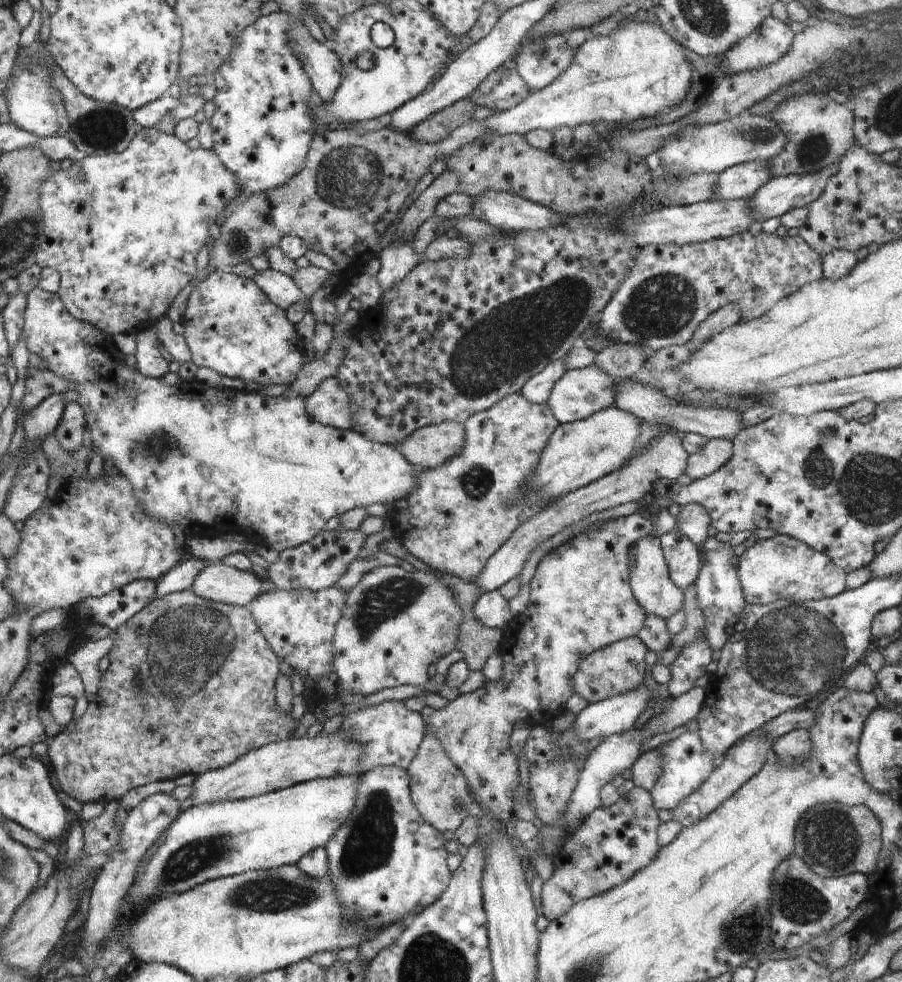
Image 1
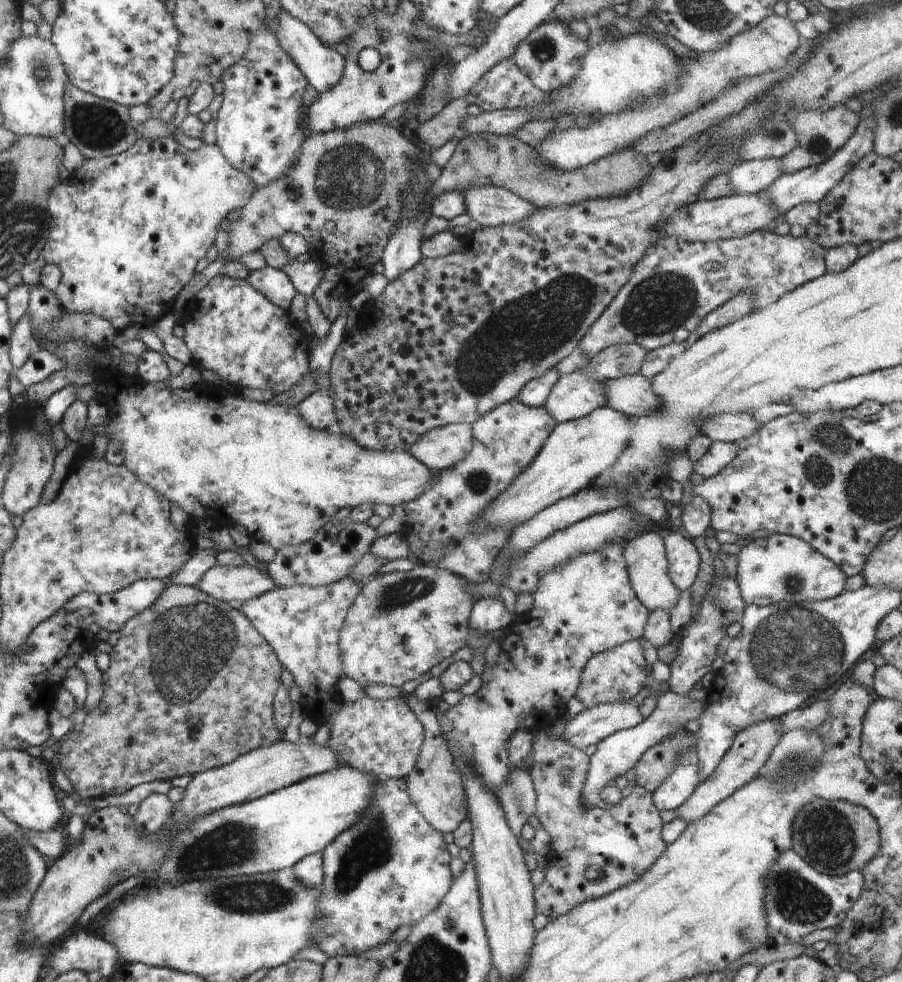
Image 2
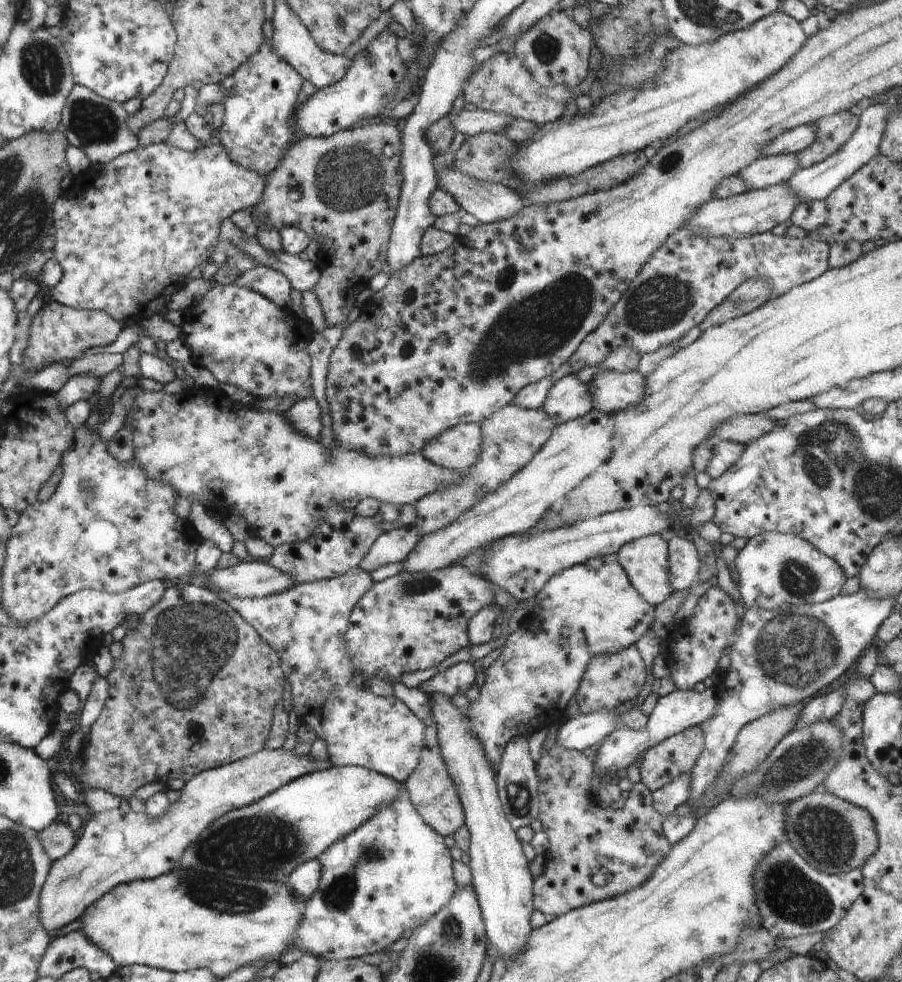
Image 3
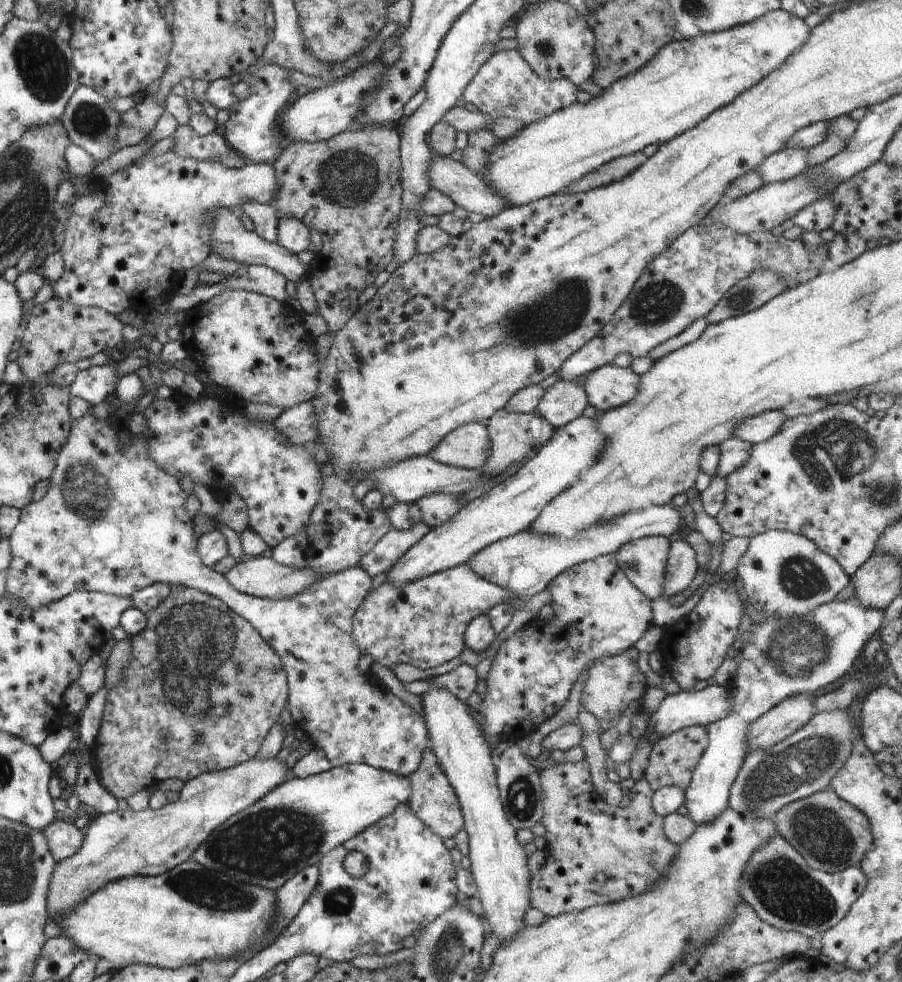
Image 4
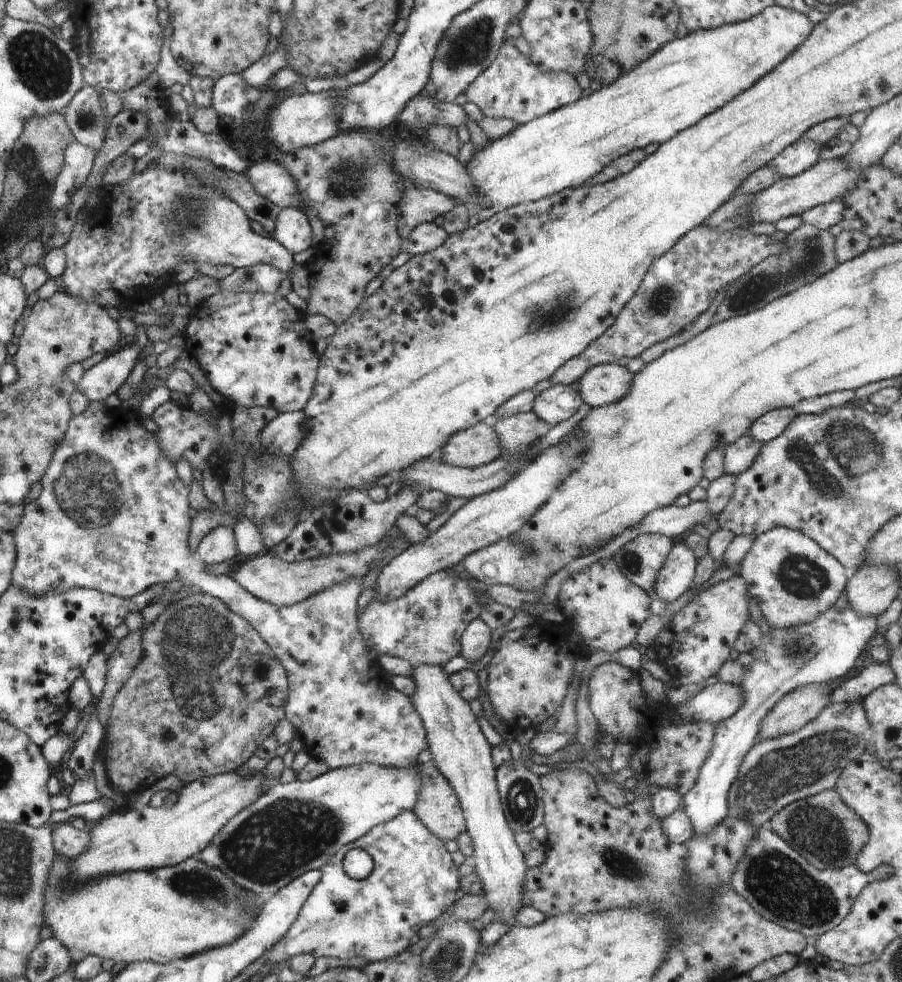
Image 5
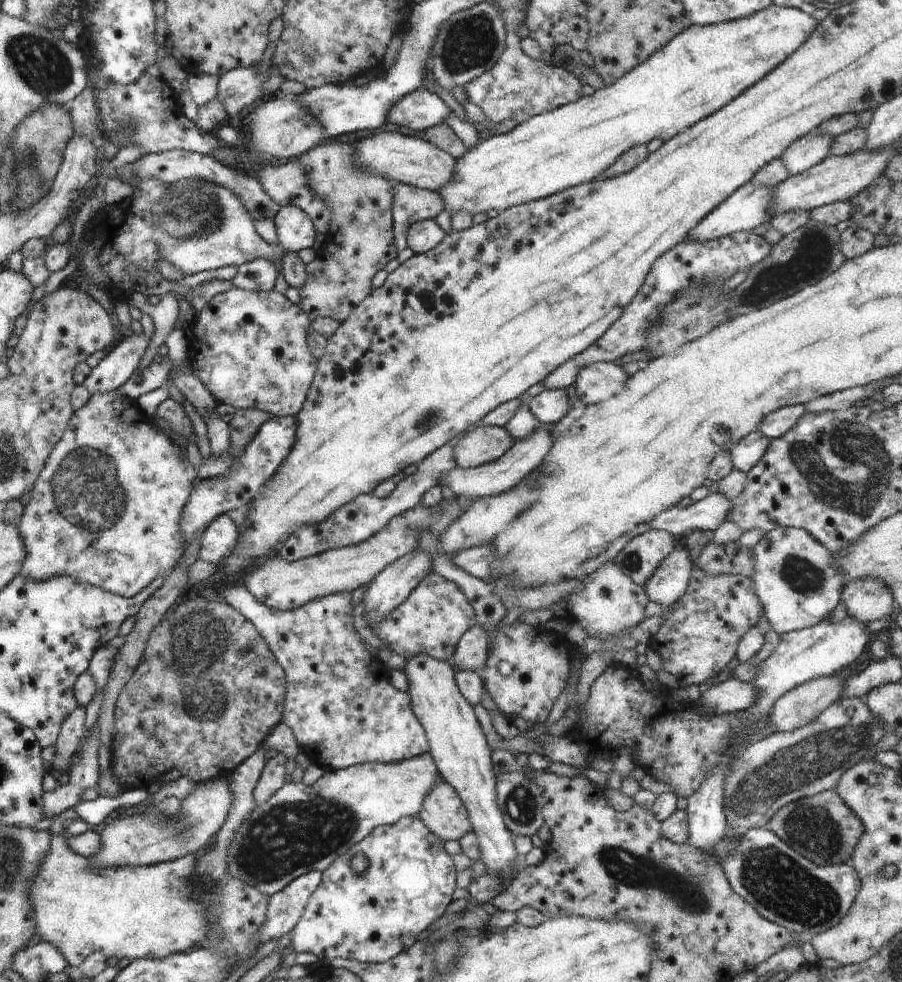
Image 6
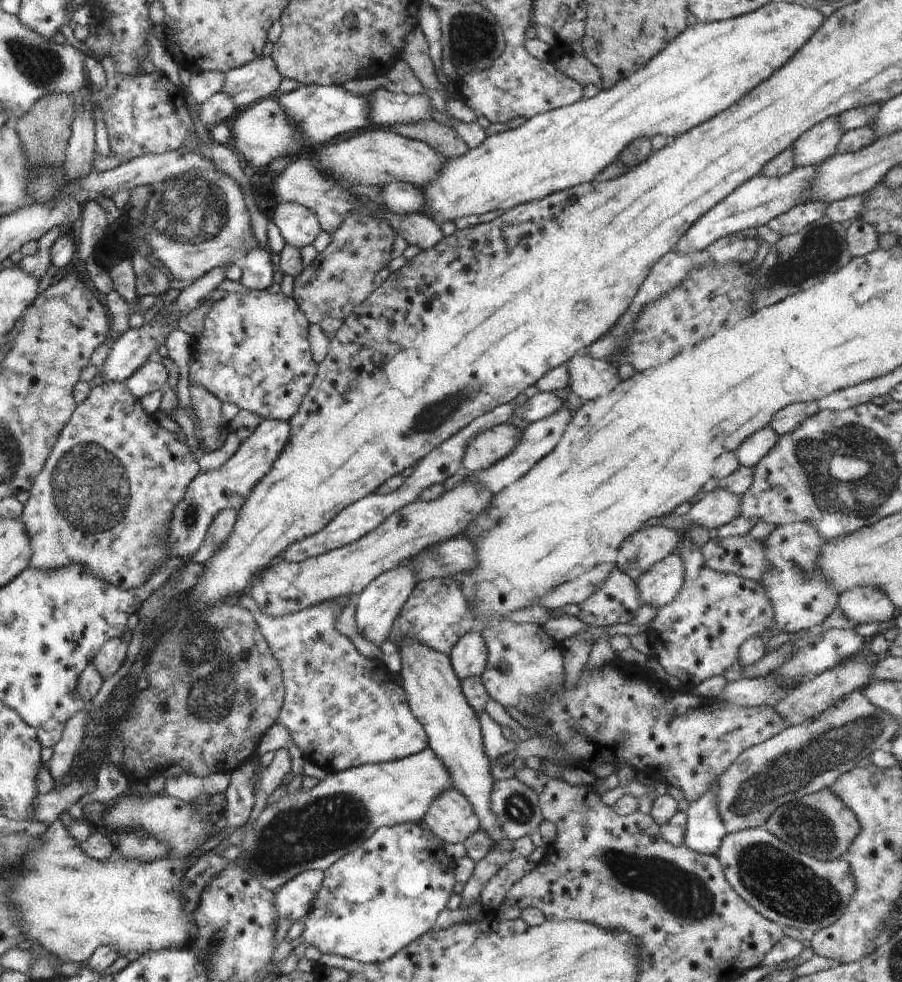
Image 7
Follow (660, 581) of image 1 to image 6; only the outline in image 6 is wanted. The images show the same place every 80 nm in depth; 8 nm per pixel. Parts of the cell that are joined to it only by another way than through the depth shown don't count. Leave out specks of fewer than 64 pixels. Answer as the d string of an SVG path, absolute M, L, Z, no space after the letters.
M651 528L628 541L613 562L628 578L643 586L664 558L678 547L676 539L668 531Z

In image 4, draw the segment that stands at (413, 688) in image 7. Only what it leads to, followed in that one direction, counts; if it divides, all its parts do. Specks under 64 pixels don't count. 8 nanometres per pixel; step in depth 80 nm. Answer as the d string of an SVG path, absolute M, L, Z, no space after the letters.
M436 685L421 696L423 718L429 731L429 741L433 753L437 756L443 770L457 798L461 803L461 810L464 814L465 831L469 836L469 858L471 860L471 873L474 877L477 889L477 896L482 902L484 916L490 922L492 933L499 938L500 942L509 941L523 926L525 912L530 908L530 878L532 872L528 870L529 858L522 850L522 845L516 839L516 830L508 822L505 810L498 794L495 766L492 762L490 743L482 734L470 711L457 695L452 694L446 687Z

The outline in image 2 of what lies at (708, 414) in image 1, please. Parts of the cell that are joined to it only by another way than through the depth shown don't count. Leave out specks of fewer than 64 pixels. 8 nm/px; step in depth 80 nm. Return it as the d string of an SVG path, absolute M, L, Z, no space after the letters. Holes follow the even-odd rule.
M642 373L626 375L615 379L603 381L604 394L607 401L604 406L613 411L621 412L629 417L639 417L661 408L661 403L652 390L652 383ZM722 413L703 419L700 434L710 437L712 441L737 443L753 435L761 426L751 413Z

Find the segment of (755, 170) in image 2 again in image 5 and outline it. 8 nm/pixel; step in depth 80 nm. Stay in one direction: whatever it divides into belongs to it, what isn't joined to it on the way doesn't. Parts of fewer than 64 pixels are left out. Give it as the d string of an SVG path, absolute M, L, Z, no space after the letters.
M804 137L787 146L768 165L772 165L782 177L795 177L814 166L821 158L821 146Z

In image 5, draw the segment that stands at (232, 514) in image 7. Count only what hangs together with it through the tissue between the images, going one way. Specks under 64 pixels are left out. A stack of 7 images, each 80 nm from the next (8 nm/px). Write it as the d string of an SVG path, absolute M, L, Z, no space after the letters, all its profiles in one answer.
M218 525L213 528L200 542L197 556L205 565L237 561L239 555L233 528L228 525Z

